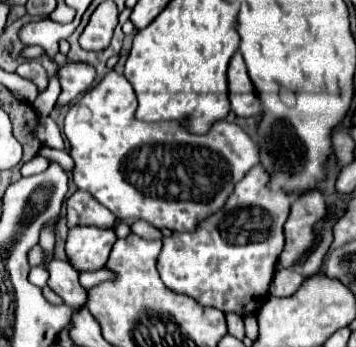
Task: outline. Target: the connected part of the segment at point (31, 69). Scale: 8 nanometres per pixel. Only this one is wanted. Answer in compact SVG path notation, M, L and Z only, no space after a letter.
M31 59L31 61L25 61L25 63L21 63L21 65L17 67L17 73L19 73L21 77L27 77L27 79L31 79L31 81L33 81L33 83L37 85L39 93L47 89L47 83L49 83L47 71L45 71L45 69L41 67L41 63L37 63L35 59Z

